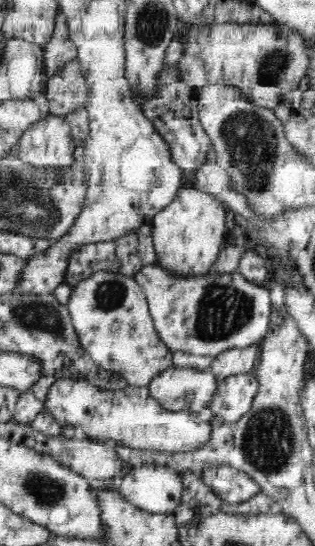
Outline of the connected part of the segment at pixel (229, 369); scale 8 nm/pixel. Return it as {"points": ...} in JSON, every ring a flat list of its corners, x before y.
{"points":[[253,344,243,349,230,349,213,357,209,371,218,379,238,374,254,372,256,358,260,355,261,346]]}

